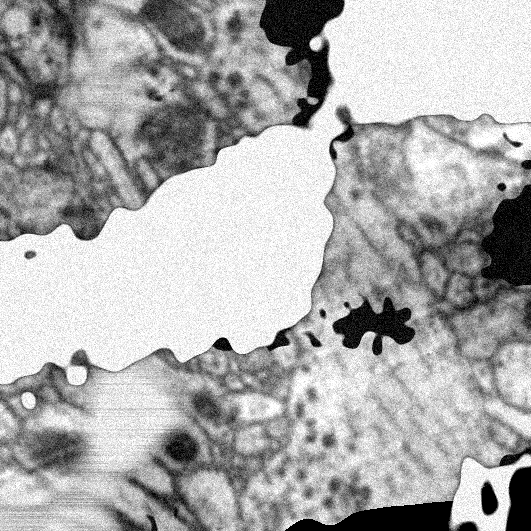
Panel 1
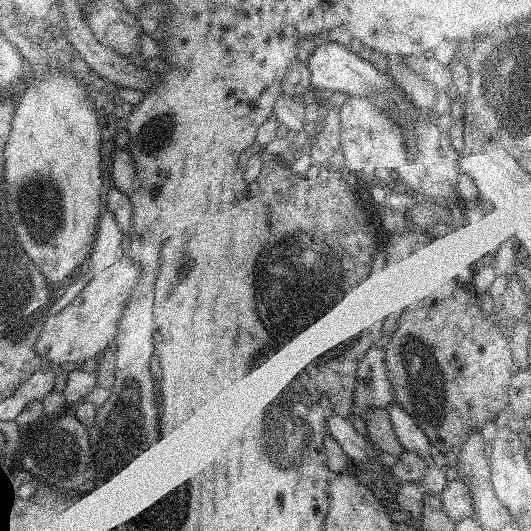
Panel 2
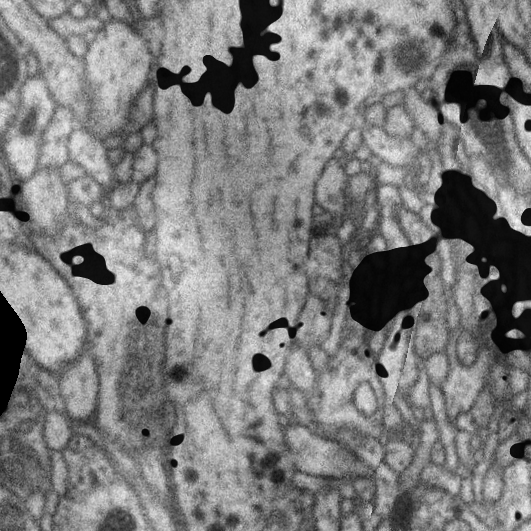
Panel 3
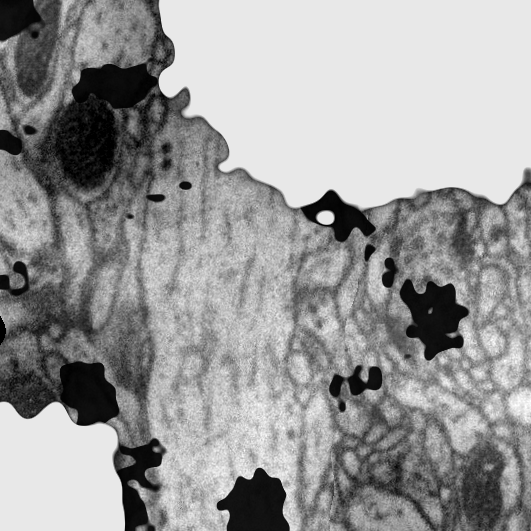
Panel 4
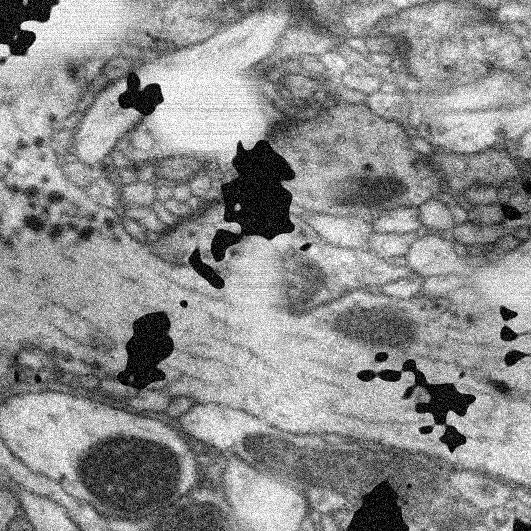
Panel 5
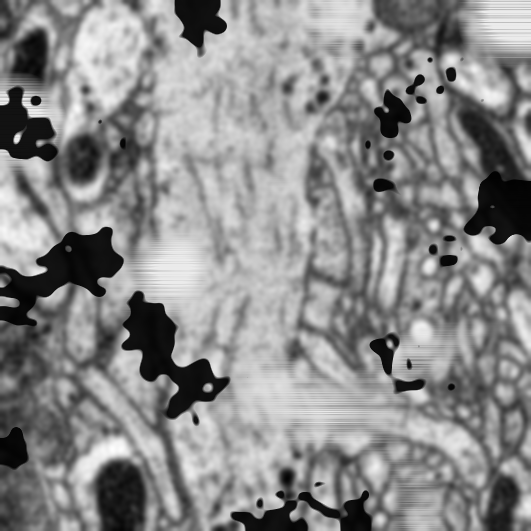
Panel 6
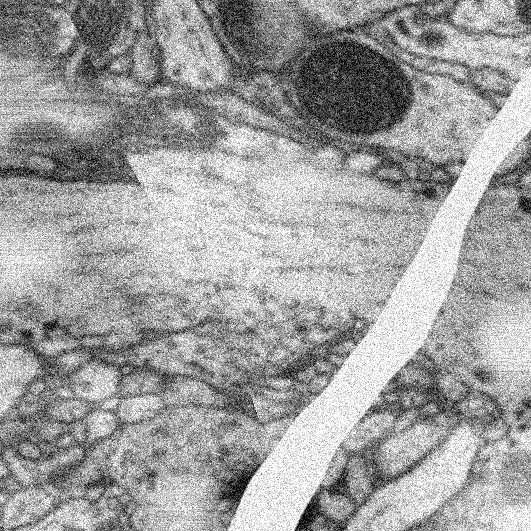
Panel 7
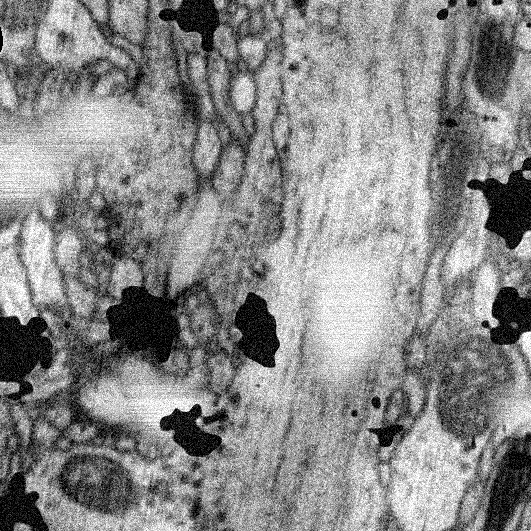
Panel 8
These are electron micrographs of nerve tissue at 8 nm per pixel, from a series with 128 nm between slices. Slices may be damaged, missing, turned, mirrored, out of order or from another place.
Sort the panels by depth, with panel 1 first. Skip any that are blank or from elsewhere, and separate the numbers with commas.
1, 3, 6, 4, 8, 7, 5, 2

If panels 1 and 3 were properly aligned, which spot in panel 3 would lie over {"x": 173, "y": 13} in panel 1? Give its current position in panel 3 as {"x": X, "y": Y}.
{"x": 275, "y": 529}

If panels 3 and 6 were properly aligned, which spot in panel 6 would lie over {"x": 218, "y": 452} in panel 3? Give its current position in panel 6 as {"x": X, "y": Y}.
{"x": 223, "y": 408}

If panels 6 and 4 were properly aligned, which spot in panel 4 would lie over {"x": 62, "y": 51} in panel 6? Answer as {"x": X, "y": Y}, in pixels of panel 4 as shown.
{"x": 73, "y": 24}

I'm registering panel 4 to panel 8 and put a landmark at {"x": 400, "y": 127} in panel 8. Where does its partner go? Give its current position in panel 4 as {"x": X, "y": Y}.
{"x": 185, "y": 393}

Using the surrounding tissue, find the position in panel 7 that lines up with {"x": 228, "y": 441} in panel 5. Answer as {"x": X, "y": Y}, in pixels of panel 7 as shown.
{"x": 255, "y": 137}

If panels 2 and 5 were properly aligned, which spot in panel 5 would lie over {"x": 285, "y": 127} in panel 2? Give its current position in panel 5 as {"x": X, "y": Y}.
{"x": 129, "y": 207}

